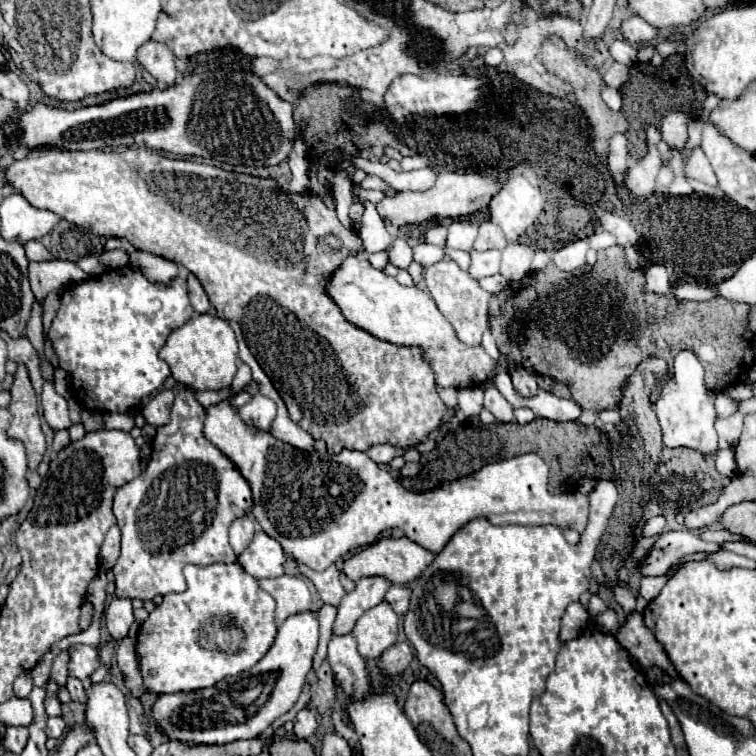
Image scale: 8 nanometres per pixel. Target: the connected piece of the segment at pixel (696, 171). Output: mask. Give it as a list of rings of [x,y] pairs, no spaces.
[[[700,148],[692,152],[692,156],[690,156],[688,162],[686,162],[684,172],[686,172],[688,178],[700,180],[700,182],[710,184],[710,186],[718,186],[718,178],[716,178],[716,174],[714,174],[714,170],[712,170],[712,166],[710,166],[706,154],[704,154]]]

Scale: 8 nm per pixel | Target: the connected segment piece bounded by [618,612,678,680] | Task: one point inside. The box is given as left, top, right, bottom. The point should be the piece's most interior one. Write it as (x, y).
(641, 644)

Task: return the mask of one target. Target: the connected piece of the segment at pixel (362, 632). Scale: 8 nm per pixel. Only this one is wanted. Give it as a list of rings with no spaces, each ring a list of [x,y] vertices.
[[[388,602],[370,608],[354,626],[358,652],[364,658],[380,658],[398,638],[400,618]]]

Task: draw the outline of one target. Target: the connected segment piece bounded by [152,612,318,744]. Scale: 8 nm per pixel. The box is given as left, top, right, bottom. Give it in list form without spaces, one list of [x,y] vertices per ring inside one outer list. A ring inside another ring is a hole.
[[[300,612],[300,616],[288,616],[278,628],[276,642],[252,670],[224,678],[220,684],[206,690],[162,694],[154,704],[152,716],[170,738],[186,744],[226,744],[256,738],[296,704],[302,686],[306,684],[306,676],[312,670],[316,646],[316,614]]]

